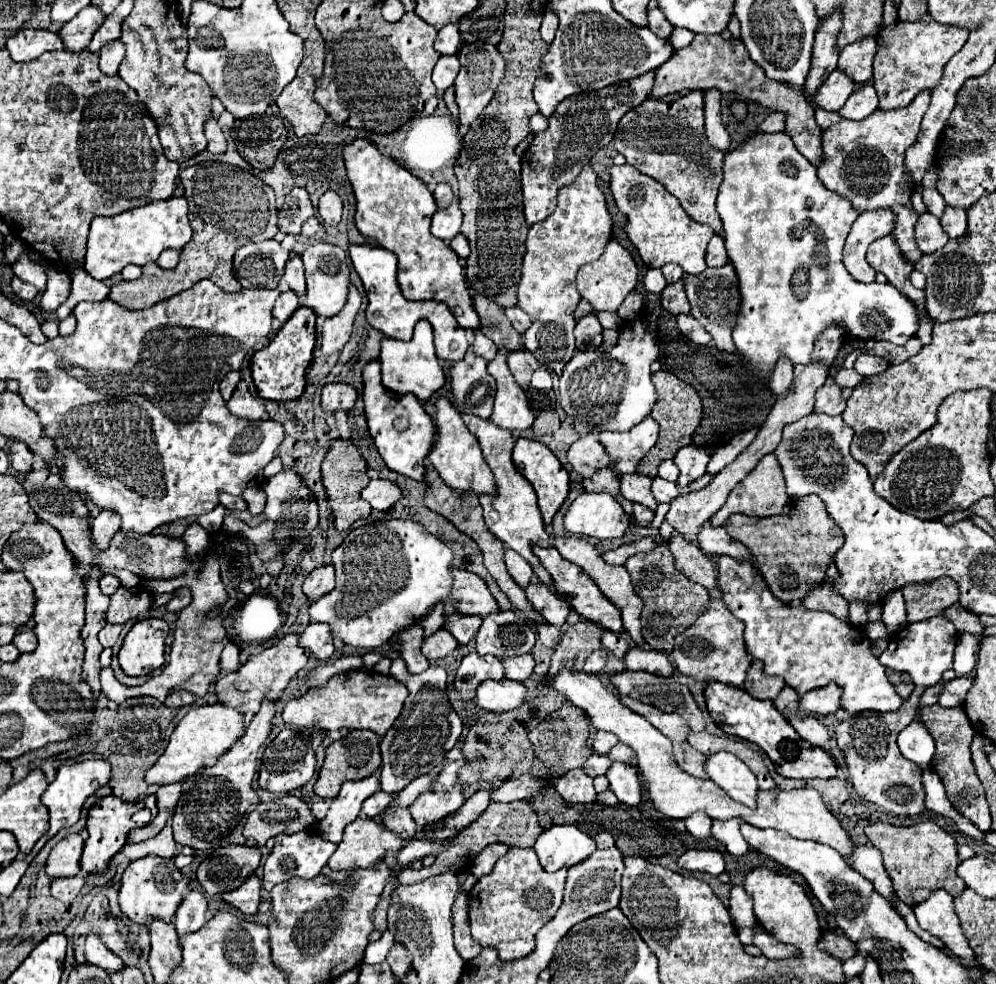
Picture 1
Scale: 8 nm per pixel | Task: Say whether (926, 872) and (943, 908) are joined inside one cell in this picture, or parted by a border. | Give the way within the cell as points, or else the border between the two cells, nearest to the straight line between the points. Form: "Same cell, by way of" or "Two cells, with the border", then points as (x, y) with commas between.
Two cells, with the border (913, 908), (915, 905), (923, 903), (933, 891), (939, 889), (944, 889), (954, 898)

